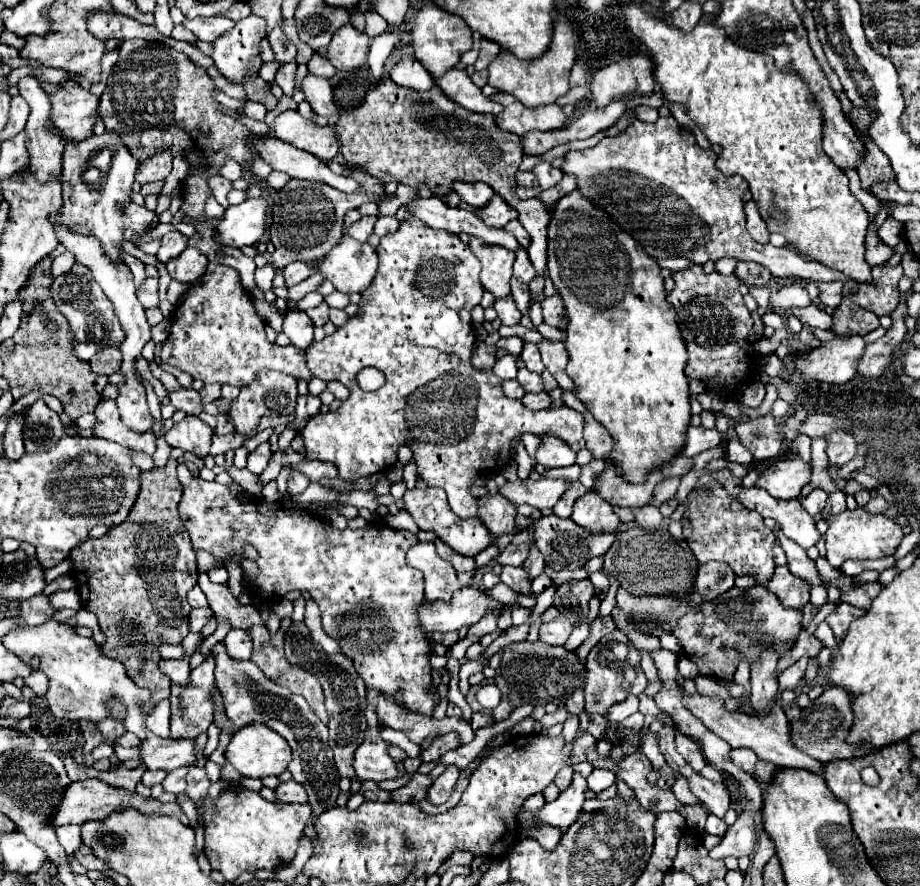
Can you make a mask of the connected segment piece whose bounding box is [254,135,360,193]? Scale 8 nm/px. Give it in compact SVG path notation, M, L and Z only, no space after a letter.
M254 137L254 151L276 171L284 171L286 175L294 179L310 179L310 181L322 181L328 183L344 193L358 191L358 183L350 177L336 175L328 169L328 165L314 155L308 155L308 151L296 149L292 143L286 143L278 137Z

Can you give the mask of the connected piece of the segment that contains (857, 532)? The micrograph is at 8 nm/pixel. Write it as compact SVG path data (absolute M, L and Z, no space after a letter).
M854 509L854 511L844 511L840 515L826 515L824 519L828 519L830 523L830 529L828 533L824 535L824 541L826 541L826 549L828 549L828 563L836 569L840 569L840 565L846 561L846 559L882 559L882 557L888 557L892 555L904 533L900 529L900 525L886 517L886 515L872 515L872 513L866 513L864 509Z

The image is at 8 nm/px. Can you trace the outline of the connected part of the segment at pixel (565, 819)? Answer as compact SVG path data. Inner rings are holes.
M574 771L570 787L560 791L556 801L546 803L542 809L534 811L534 815L540 821L546 821L546 823L566 831L578 819L578 813L582 811L582 803L586 799L586 789L588 789L586 779Z

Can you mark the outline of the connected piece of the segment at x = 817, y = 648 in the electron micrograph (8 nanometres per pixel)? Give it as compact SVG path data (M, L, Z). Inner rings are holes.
M808 603L808 605L803 608L803 612L802 631L791 651L790 657L779 659L777 663L777 675L793 665L804 655L807 655L810 658L816 657L823 648L822 643L816 639L815 636L809 635L807 632L807 627L812 620L812 603Z

